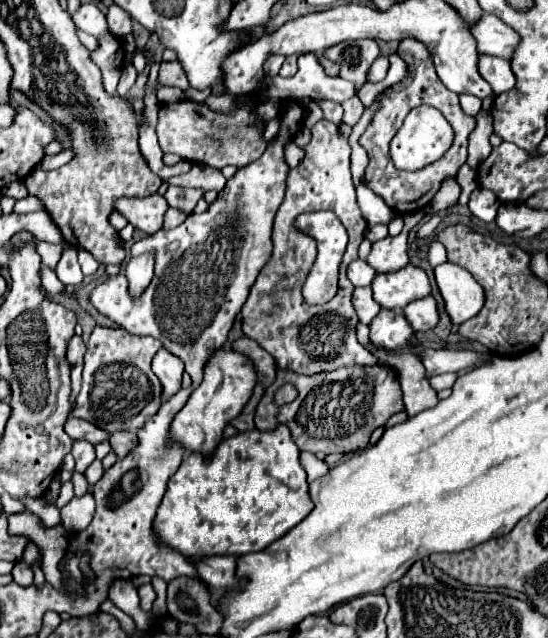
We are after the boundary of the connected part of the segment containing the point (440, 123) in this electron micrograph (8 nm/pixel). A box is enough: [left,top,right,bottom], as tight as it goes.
[390,108,453,170]

